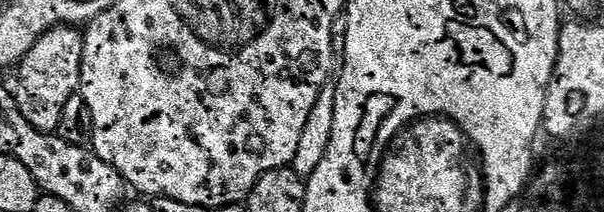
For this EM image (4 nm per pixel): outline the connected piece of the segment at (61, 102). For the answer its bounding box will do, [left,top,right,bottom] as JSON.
[17,25,84,132]

